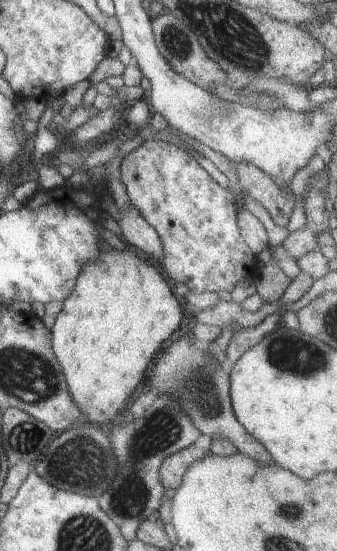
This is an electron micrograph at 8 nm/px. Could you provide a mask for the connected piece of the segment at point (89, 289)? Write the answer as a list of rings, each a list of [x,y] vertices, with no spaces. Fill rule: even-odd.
[[[105,246],[96,261],[84,264],[74,291],[64,300],[62,312],[50,331],[52,351],[62,366],[71,398],[85,421],[107,426],[121,419],[121,413],[129,408],[129,396],[146,379],[162,351],[163,342],[179,328],[184,310],[182,300],[171,290],[161,272],[132,248],[118,251]]]

